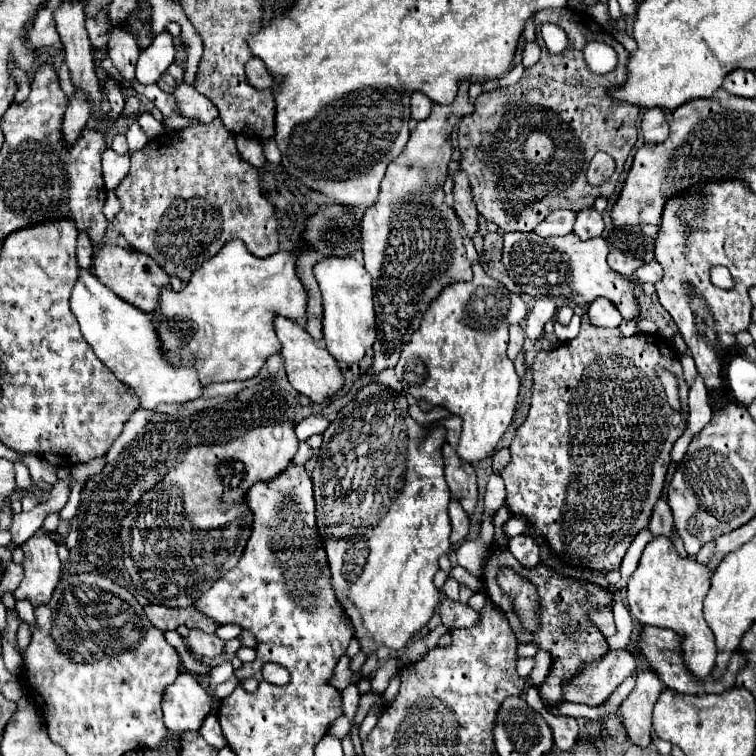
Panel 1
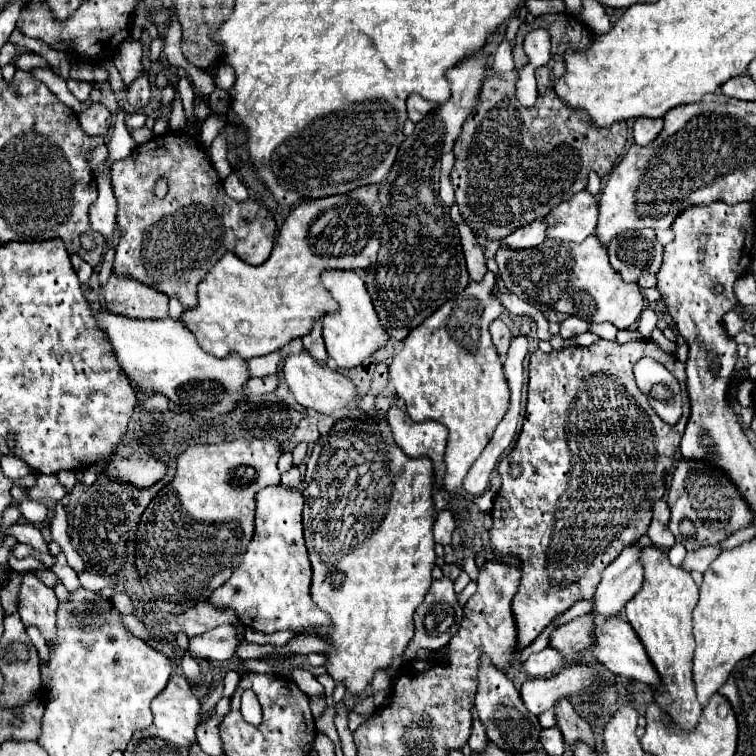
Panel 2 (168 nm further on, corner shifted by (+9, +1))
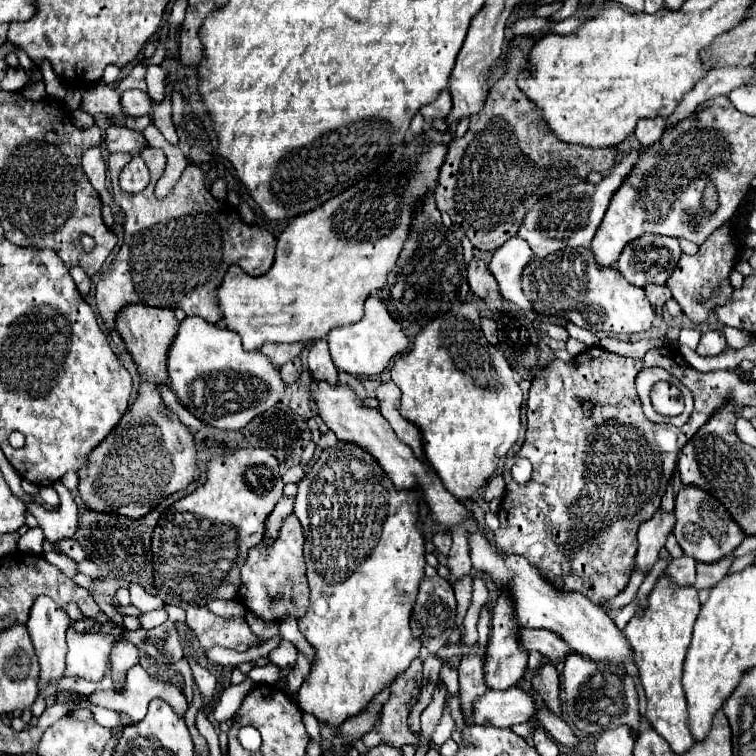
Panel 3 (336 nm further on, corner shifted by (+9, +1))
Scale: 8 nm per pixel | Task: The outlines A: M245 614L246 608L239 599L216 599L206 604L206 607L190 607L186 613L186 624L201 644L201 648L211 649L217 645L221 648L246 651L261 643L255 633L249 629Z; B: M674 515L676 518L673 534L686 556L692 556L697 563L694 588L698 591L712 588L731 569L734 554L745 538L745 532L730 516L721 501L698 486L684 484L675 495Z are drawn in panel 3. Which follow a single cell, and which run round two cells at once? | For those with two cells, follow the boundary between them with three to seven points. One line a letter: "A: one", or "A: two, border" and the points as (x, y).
A: two, border (206, 608), (216, 615), (225, 618), (244, 617)
B: two, border (731, 553), (729, 552), (714, 561), (700, 561), (698, 563)

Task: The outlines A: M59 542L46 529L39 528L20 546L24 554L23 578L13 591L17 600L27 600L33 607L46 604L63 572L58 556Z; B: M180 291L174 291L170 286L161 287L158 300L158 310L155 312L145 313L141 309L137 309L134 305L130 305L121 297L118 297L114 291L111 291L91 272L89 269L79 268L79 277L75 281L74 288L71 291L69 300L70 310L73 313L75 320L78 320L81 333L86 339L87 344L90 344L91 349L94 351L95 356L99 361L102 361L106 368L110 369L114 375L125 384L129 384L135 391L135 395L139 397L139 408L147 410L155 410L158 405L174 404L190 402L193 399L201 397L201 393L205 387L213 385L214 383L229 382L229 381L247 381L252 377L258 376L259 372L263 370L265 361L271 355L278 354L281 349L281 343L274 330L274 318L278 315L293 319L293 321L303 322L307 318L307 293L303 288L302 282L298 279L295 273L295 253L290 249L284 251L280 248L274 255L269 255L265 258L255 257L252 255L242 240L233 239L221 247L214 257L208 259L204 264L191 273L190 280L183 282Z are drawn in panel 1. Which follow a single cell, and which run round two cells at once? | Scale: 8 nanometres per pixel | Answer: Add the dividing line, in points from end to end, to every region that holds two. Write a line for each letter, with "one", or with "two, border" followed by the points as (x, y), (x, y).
A: one
B: two, border (149, 314), (161, 354), (174, 365), (191, 365), (203, 388)

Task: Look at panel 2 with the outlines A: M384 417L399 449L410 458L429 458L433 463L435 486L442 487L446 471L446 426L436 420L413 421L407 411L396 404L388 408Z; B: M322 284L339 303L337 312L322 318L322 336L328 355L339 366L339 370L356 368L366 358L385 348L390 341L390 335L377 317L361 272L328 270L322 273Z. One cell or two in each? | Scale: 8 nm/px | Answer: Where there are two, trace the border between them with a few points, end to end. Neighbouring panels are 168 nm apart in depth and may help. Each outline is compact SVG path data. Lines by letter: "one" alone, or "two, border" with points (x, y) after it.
A: one
B: one

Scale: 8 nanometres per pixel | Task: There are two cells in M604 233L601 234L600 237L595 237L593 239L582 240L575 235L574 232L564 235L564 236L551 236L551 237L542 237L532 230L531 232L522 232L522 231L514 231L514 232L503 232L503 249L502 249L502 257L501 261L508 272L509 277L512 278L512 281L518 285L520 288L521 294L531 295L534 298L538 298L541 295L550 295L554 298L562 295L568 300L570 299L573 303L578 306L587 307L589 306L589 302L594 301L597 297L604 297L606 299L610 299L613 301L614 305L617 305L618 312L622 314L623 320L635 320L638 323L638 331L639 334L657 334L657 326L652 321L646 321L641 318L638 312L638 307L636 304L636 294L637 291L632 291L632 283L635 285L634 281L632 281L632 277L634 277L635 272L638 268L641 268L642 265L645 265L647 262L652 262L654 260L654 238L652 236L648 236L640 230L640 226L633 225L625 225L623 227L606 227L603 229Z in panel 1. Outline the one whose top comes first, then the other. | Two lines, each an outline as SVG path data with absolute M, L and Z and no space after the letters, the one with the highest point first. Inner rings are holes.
M625 225L623 227L606 227L601 237L606 240L609 247L607 255L608 265L616 273L627 279L632 279L638 268L654 260L654 238L640 230L640 226Z
M532 230L531 232L522 232L522 231L514 231L514 232L503 232L503 249L502 249L502 257L501 261L504 264L504 267L506 268L506 271L508 272L509 277L512 278L512 281L518 285L520 288L521 294L526 294L526 295L531 295L534 298L538 298L541 295L550 295L554 298L562 295L568 300L570 299L573 303L577 304L578 306L582 307L587 307L589 306L589 302L594 301L594 299L597 299L597 297L604 297L606 299L610 299L610 301L613 301L614 305L617 305L618 307L618 312L622 314L623 320L629 319L629 320L635 320L638 323L638 331L639 334L657 334L657 326L654 324L652 321L646 321L641 318L638 312L638 307L636 304L636 294L637 291L632 291L632 283L635 285L634 281L632 279L627 279L623 277L623 275L620 275L619 273L616 273L610 268L610 265L608 265L607 261L607 255L609 254L609 247L604 240L604 238L600 237L595 237L593 239L588 239L588 240L582 240L575 235L574 232L564 235L564 236L551 236L551 237L542 237L541 235L538 235L537 233Z

